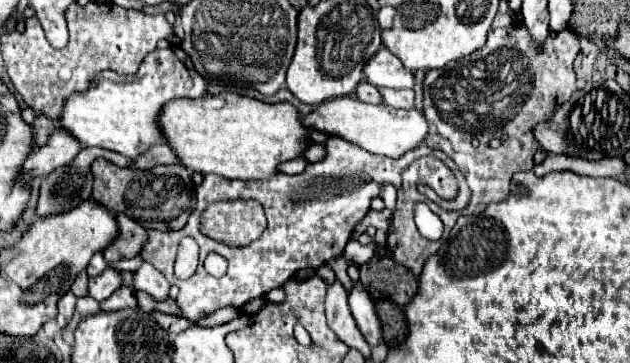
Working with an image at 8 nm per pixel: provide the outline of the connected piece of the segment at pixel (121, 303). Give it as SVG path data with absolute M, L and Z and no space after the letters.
M120 287L116 293L112 293L106 301L100 303L102 311L120 311L120 309L138 309L138 299L130 287Z

